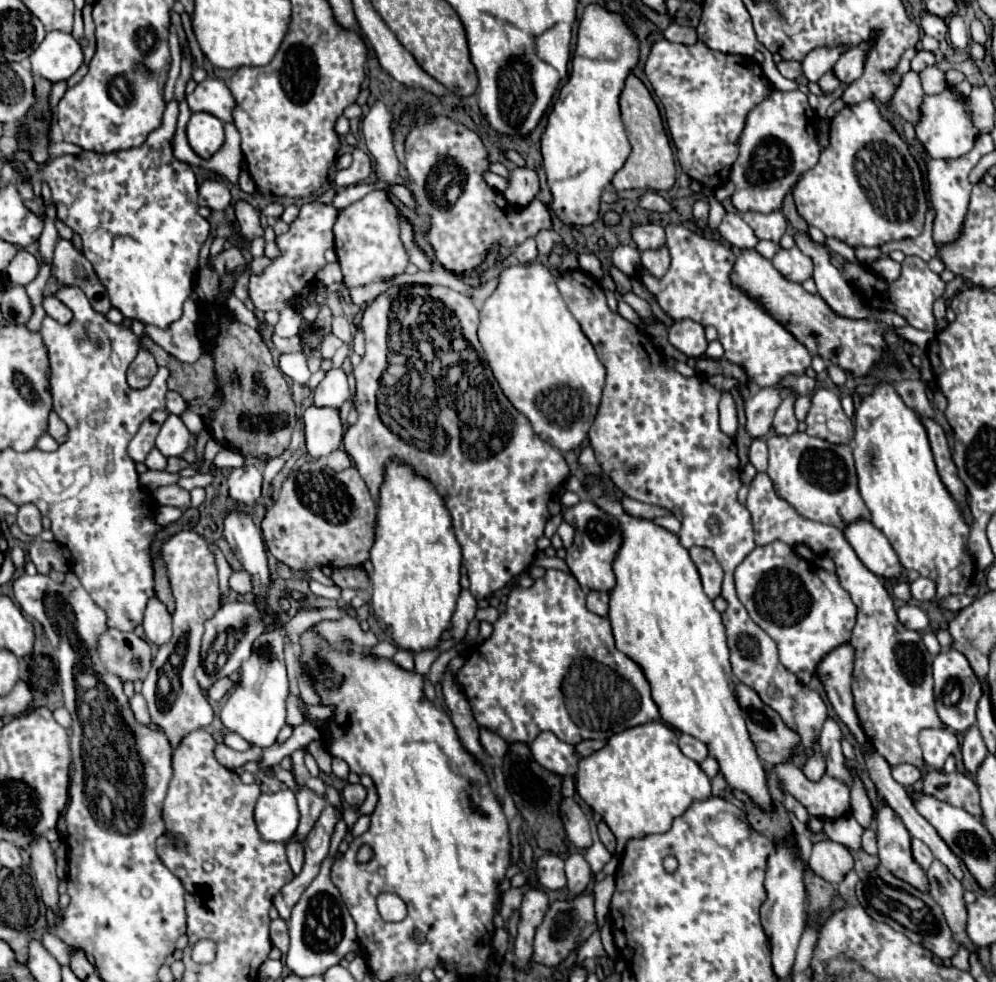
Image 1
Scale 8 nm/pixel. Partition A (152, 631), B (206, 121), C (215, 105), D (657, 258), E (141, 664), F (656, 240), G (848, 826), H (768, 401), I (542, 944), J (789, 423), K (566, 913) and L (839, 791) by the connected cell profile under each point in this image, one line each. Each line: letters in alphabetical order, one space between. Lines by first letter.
A
B
C
D
E
F
G
H
I K
J
L

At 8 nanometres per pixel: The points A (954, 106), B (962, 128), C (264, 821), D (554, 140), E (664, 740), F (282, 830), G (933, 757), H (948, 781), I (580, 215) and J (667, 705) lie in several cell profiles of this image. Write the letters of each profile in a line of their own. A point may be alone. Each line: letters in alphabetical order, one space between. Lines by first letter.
A B
C F
D I
E
G
H
J

